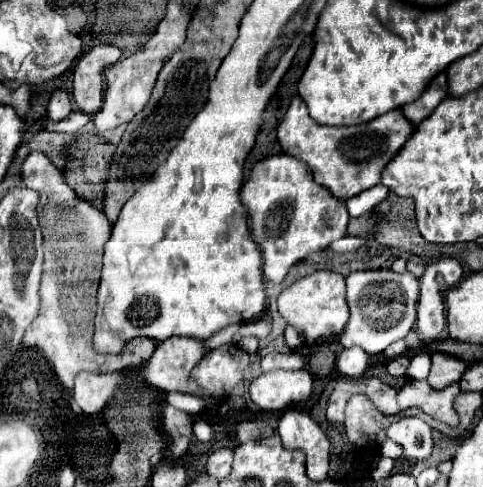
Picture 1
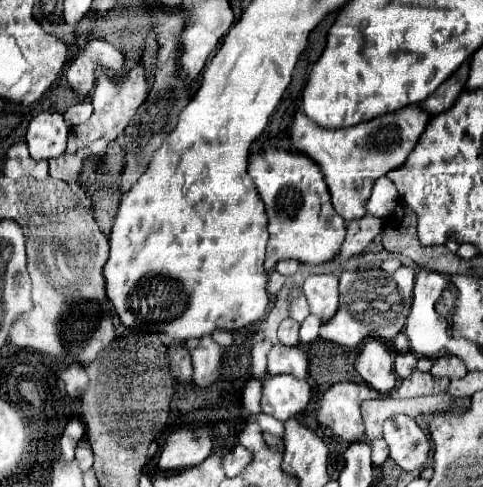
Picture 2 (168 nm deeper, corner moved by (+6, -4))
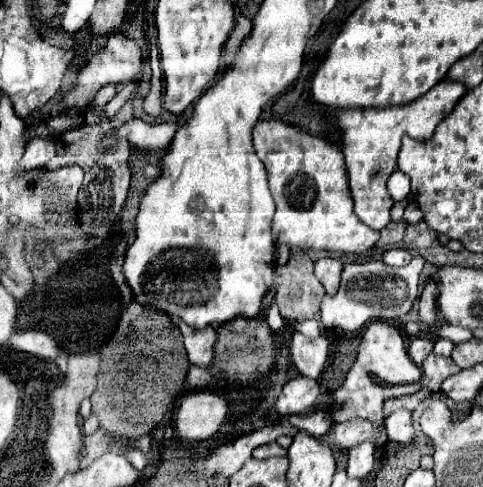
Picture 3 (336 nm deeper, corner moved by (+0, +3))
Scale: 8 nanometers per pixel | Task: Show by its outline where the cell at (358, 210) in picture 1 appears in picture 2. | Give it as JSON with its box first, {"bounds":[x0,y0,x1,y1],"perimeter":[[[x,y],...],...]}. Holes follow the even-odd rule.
{"bounds":[366,177,398,217],"perimeter":[[[380,177],[374,183],[372,197],[366,203],[366,213],[378,215],[378,217],[388,217],[394,213],[396,205],[398,205],[398,191],[396,191],[394,183],[390,183],[388,177]]]}

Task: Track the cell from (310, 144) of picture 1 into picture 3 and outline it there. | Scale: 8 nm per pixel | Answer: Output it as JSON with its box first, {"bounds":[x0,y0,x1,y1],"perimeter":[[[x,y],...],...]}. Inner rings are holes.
{"bounds":[334,80,466,230],"perimeter":[[[442,80],[440,84],[436,84],[436,88],[432,88],[432,92],[426,92],[424,96],[420,96],[420,100],[414,100],[412,104],[406,106],[392,106],[392,108],[378,108],[378,110],[342,110],[336,112],[334,118],[334,128],[340,132],[340,152],[344,156],[344,164],[346,164],[346,174],[348,174],[348,186],[350,186],[350,194],[354,200],[354,214],[368,224],[374,230],[382,230],[388,222],[390,222],[390,208],[392,208],[392,200],[386,192],[386,180],[388,176],[394,172],[396,168],[396,158],[402,146],[402,136],[410,136],[414,140],[430,140],[434,134],[434,128],[440,124],[442,118],[446,118],[454,104],[464,96],[466,88],[460,82],[448,82]]]}

